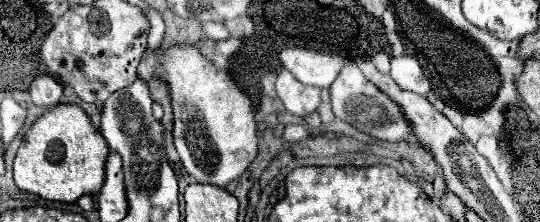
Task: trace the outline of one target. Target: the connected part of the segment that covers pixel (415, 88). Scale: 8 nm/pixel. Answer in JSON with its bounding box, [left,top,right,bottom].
[390,56,430,94]

